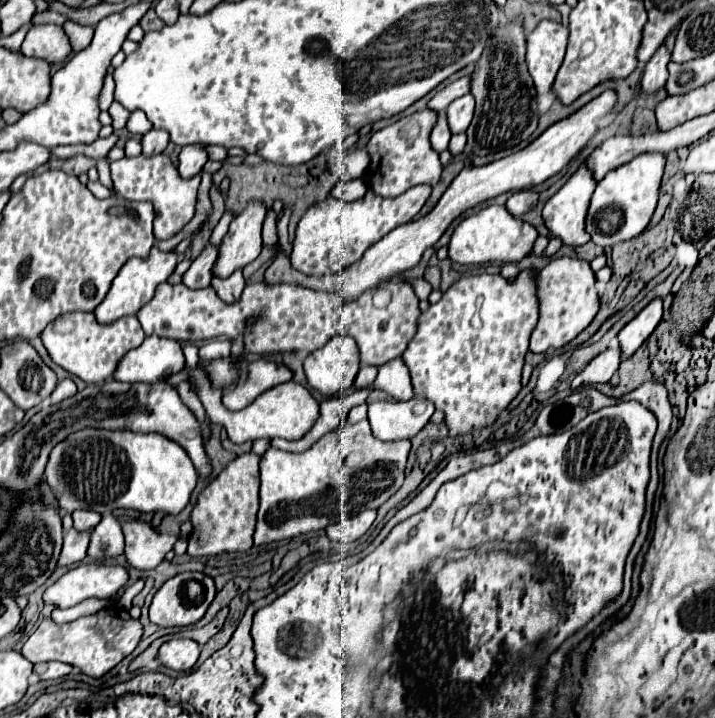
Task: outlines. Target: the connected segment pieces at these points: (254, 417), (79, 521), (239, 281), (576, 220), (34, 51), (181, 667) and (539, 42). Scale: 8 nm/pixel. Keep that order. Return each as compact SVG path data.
M197 366L191 369L188 374L188 381L197 385L197 396L201 401L207 417L215 423L223 423L223 427L229 433L229 439L233 443L245 443L245 441L255 441L255 439L273 439L273 437L283 437L283 439L301 439L319 419L319 401L299 383L287 381L281 383L265 393L261 393L251 405L247 405L241 411L227 411L220 401L221 389L211 387L211 383L205 373Z
M79 509L79 511L73 511L73 521L75 521L77 531L87 531L101 521L101 515L89 509Z
M235 271L231 277L227 279L217 279L213 277L211 287L217 291L217 295L225 301L225 303L235 303L241 299L241 293L245 289L245 279L241 275L241 271Z
M583 163L569 177L569 181L545 203L545 207L543 207L543 221L549 227L549 233L553 237L561 237L565 245L573 245L573 247L585 245L589 241L589 233L585 229L585 219L587 219L589 201L591 201L591 195L595 191L595 187L597 187L597 181L595 181L591 169Z
M33 25L21 45L25 55L41 57L51 65L63 63L71 53L71 43L59 25Z
M171 639L159 649L159 661L173 671L187 671L195 665L201 647L191 639Z
M541 21L537 29L527 35L525 63L535 81L537 93L551 91L565 55L568 36L569 31L555 21Z

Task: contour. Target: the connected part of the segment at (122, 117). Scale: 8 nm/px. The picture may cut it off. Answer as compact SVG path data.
M115 101L115 103L111 103L109 113L111 113L111 117L113 117L113 129L123 129L125 123L127 123L129 111L127 111L119 101Z

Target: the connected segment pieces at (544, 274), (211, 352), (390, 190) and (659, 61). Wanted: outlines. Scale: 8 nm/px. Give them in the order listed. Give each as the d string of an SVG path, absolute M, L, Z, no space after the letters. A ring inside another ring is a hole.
M559 257L553 259L545 269L541 269L537 277L541 313L535 335L531 335L533 353L561 349L593 321L599 311L599 293L595 289L595 283L595 271L591 269L589 261L583 261L579 257Z
M231 339L209 341L199 349L199 359L203 361L203 357L227 357L231 353L231 343L233 343Z
M423 109L371 135L369 143L365 145L365 151L369 153L369 167L365 171L365 177L367 177L367 187L373 193L381 197L397 197L413 185L419 183L435 185L441 179L443 167L439 163L439 153L433 151L429 143L429 135L437 123L437 117L439 117L437 111Z
M661 45L653 53L653 57L647 61L643 81L641 81L641 89L643 89L645 95L655 95L659 89L665 87L667 77L669 77L669 71L667 71L669 61L671 61L671 55L665 49L665 45Z

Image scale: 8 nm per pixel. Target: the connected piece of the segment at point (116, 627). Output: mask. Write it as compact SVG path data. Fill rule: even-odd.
M45 605L42 610L43 623L31 633L31 637L23 645L21 653L31 663L63 661L63 663L71 663L73 667L77 667L85 675L103 677L123 657L127 657L137 647L137 643L141 641L143 625L137 619L133 619L123 607L109 605L95 615L79 617L79 619L65 623L65 625L55 625L51 621L51 613L55 608L54 605Z

